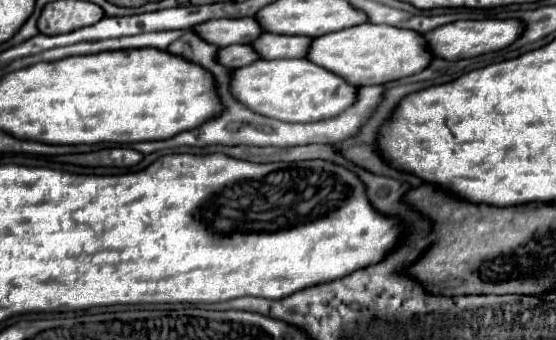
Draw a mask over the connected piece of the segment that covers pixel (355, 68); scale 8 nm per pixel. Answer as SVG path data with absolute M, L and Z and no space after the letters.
M366 22L362 26L352 26L316 38L306 58L318 66L324 66L326 70L330 68L330 72L346 78L354 86L368 86L368 84L386 84L392 80L418 74L430 66L434 54L426 50L426 40L422 32Z

